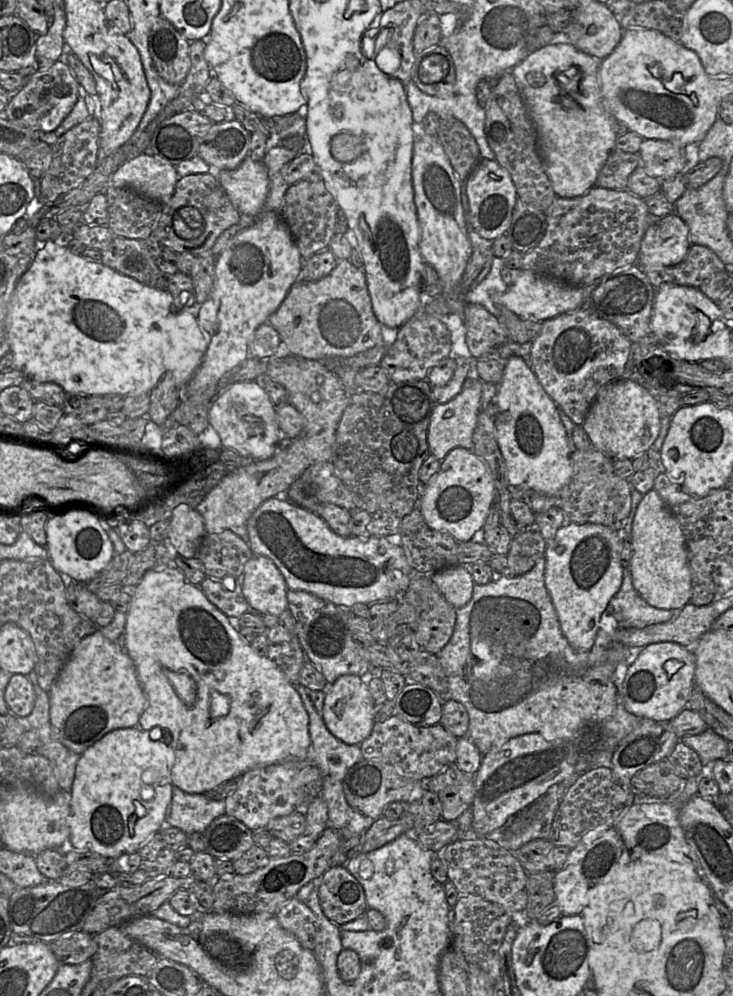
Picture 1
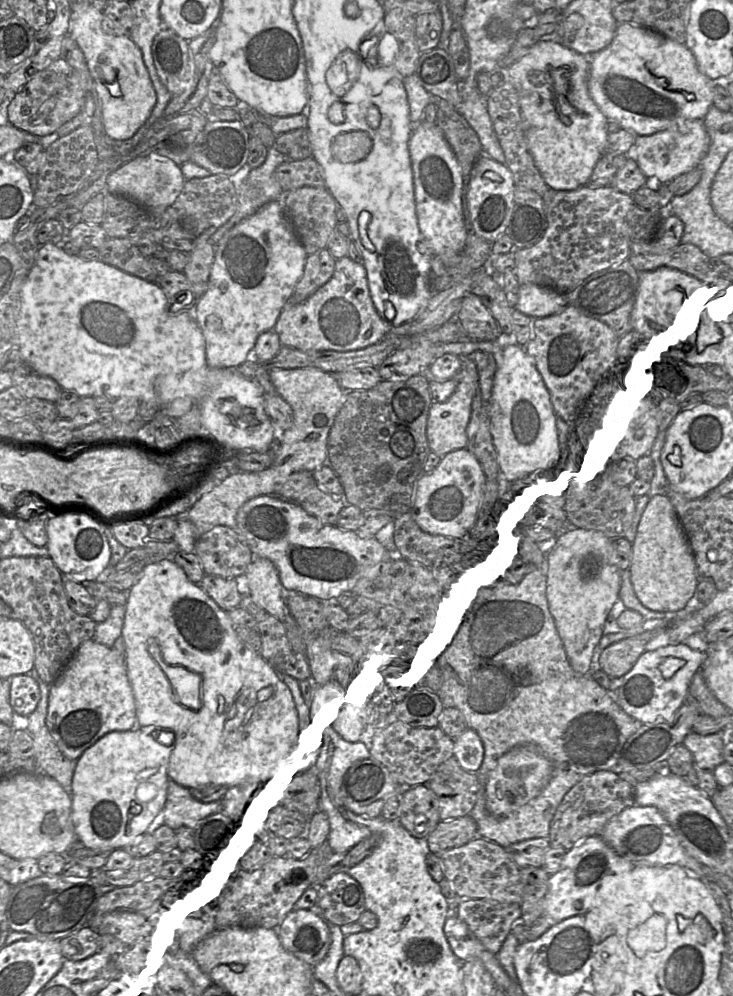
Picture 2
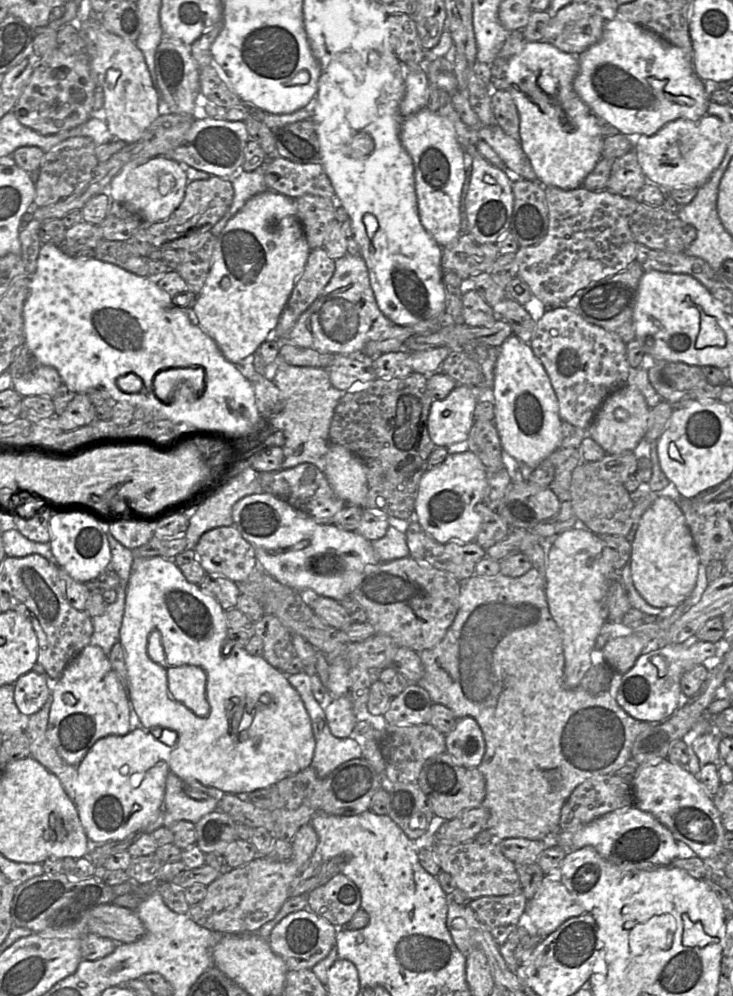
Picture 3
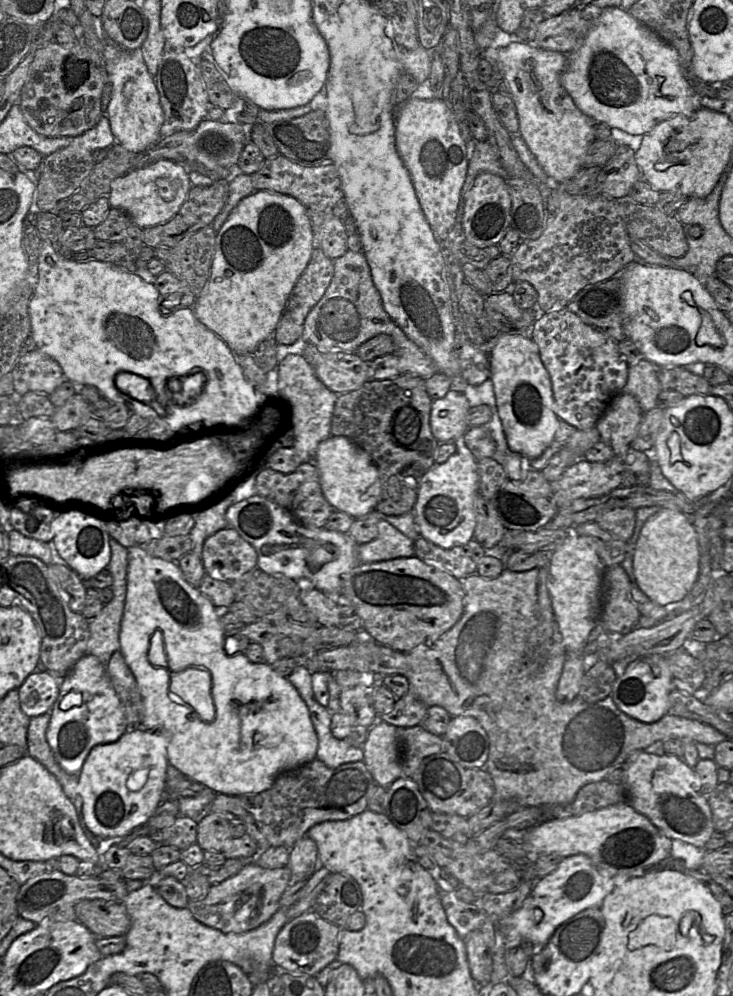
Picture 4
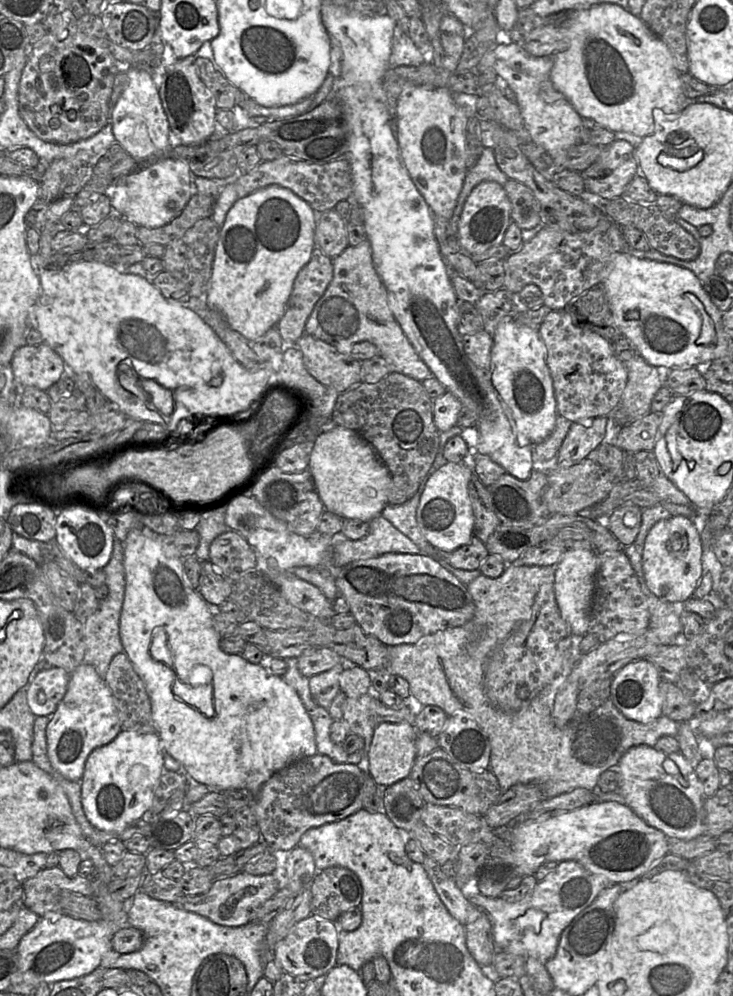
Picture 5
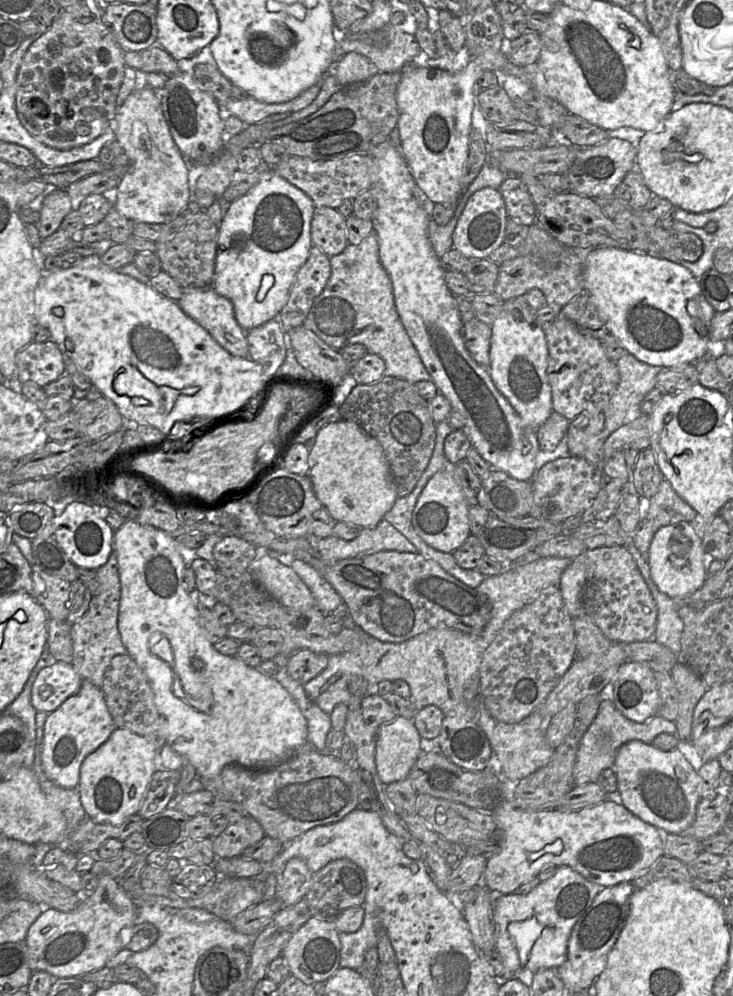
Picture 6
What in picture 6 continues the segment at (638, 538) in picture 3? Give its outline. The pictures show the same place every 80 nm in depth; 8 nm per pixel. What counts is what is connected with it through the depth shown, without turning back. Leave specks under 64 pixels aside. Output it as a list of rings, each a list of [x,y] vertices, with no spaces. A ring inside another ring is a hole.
[[[680,520],[662,526],[655,532],[649,547],[647,562],[651,578],[658,589],[671,598],[691,596],[703,585],[706,578],[704,553],[702,540],[690,522]]]

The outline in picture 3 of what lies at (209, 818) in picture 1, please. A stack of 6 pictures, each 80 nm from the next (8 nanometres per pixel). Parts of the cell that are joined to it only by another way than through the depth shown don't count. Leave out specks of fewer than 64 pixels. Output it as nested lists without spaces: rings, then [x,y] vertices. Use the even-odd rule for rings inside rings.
[[[169,771],[166,777],[165,793],[163,801],[163,811],[169,821],[187,820],[197,823],[204,815],[216,810],[218,798],[205,800],[195,800],[189,797],[184,791],[184,782],[172,771]]]

